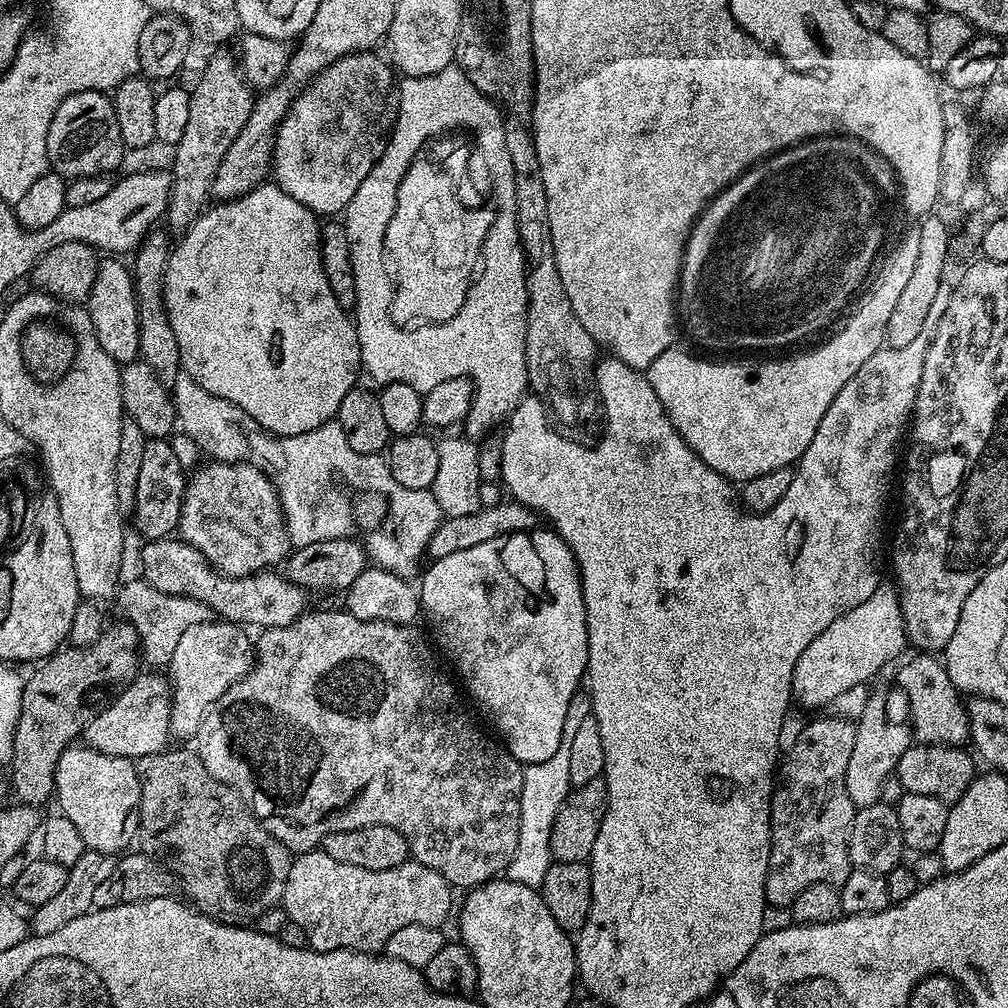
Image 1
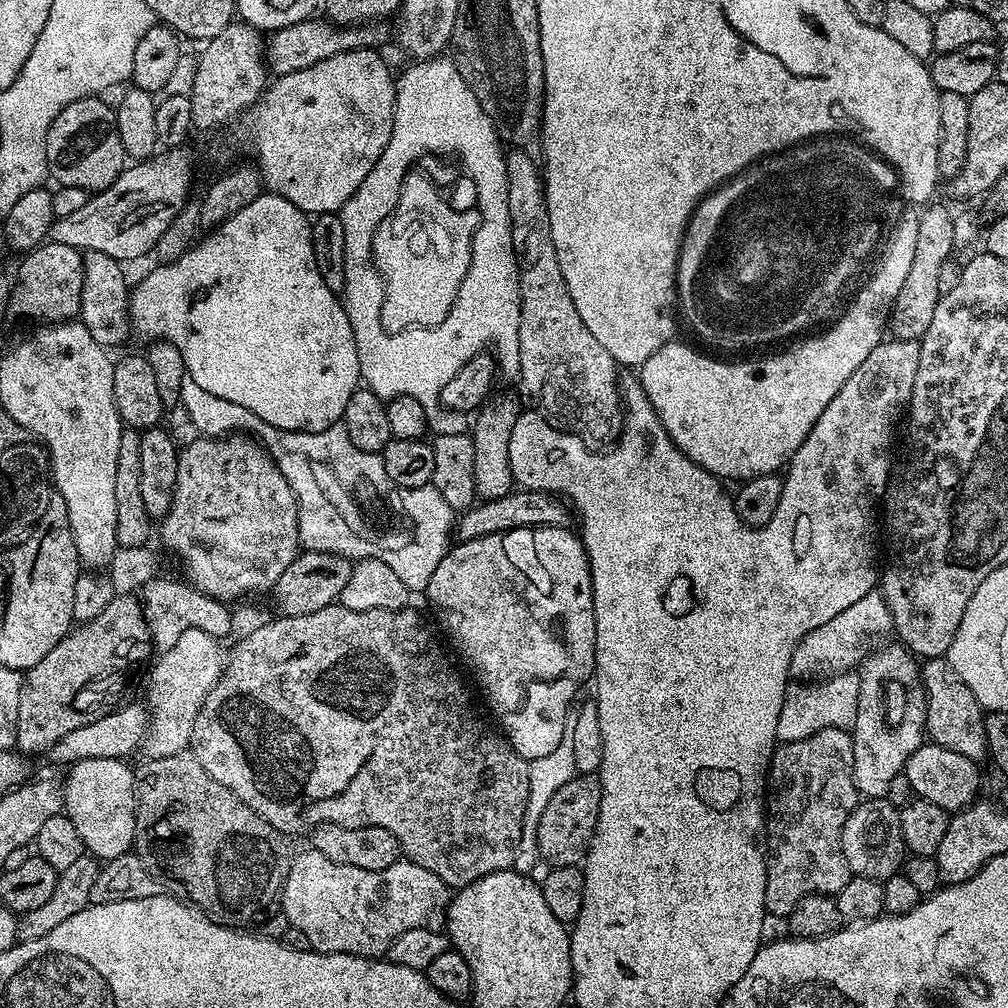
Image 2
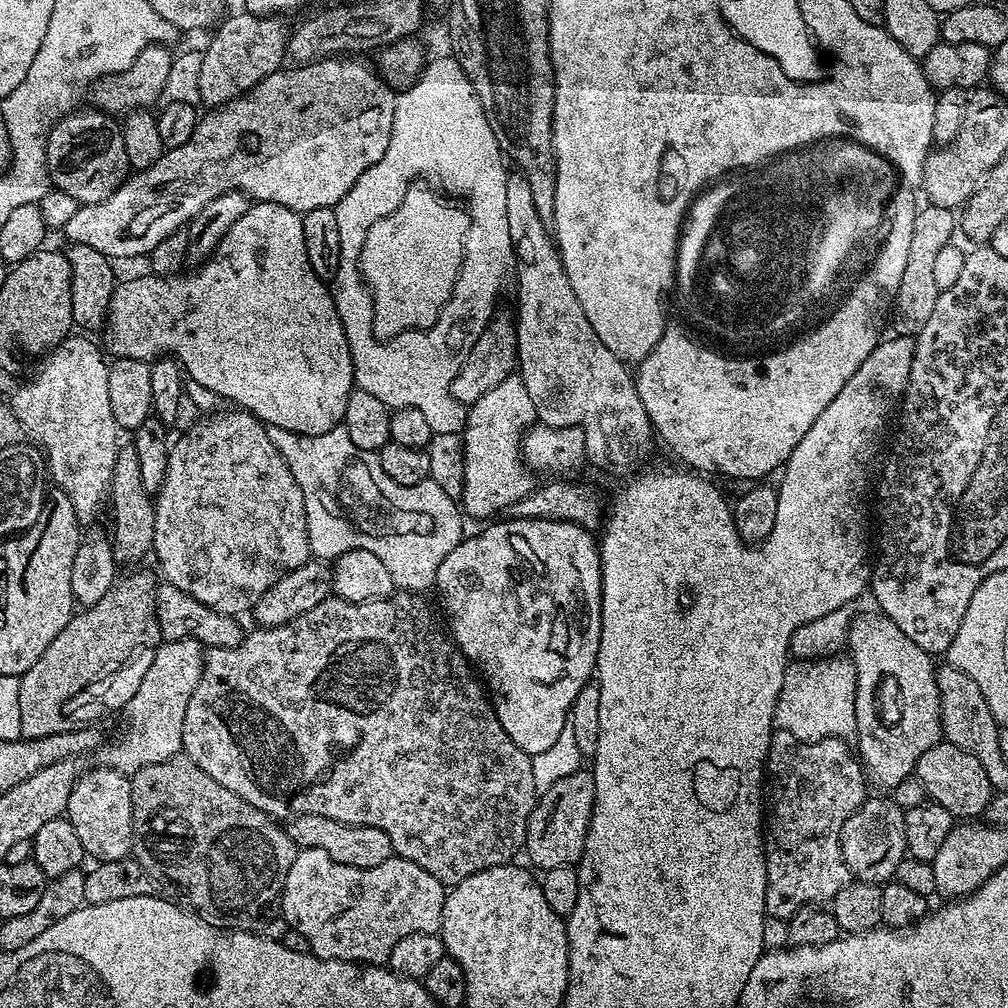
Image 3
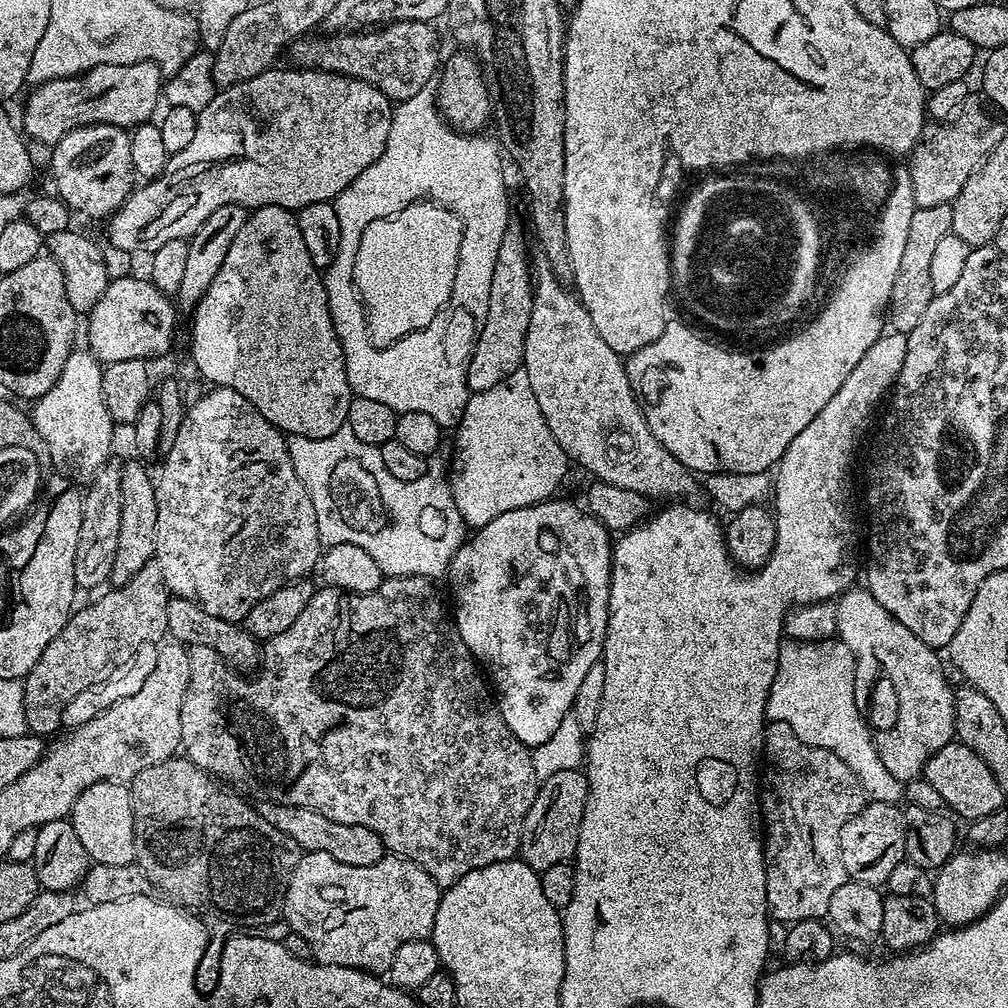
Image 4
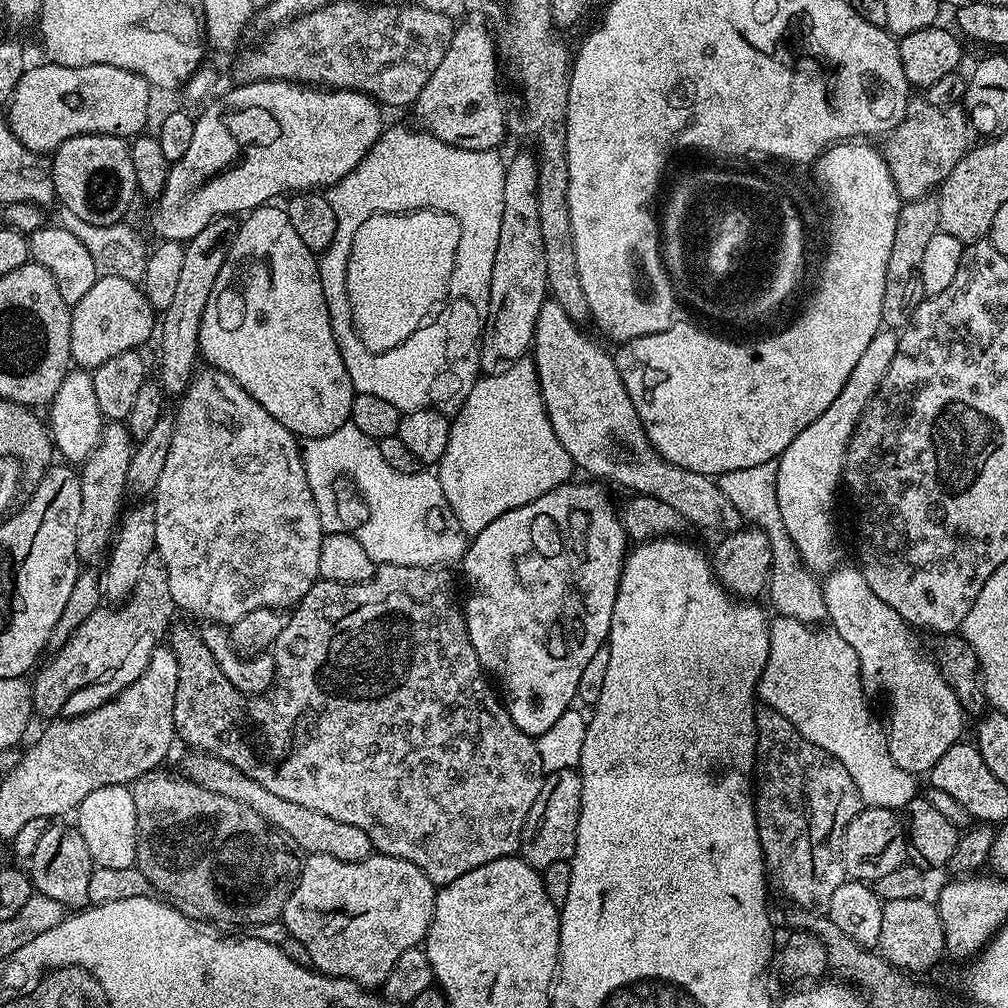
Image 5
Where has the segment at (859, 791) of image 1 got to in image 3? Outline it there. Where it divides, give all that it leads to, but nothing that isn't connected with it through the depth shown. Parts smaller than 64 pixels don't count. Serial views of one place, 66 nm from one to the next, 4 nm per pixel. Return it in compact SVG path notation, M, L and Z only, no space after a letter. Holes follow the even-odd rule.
M871 611L857 620L853 619L846 633L846 648L859 677L854 698L854 744L857 744L858 759L867 775L887 788L884 790L893 790L915 773L918 758L922 758L930 746L941 743L938 668L932 665L933 653L922 650L922 646L914 646L914 642L910 642L910 638L906 638L906 634L902 634L888 616ZM868 676L892 676L896 683L896 692L900 695L900 717L893 728L887 728L876 713L876 692Z

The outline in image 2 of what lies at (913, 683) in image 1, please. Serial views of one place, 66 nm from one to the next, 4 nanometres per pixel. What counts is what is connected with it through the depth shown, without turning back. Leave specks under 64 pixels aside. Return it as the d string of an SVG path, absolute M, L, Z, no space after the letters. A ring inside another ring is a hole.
M944 658L925 659L920 670L920 682L924 690L924 727L927 739L938 746L946 746L946 750L954 750L954 754L962 754L977 762L987 761L989 755L984 725L986 713L980 707L978 698L970 694L970 686L966 686L966 682L953 674Z

